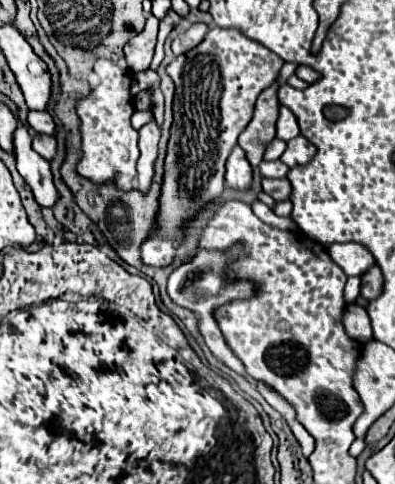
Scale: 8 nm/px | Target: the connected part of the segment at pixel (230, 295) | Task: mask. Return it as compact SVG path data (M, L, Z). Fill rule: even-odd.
M231 250L229 252L199 252L199 256L189 262L189 264L183 264L179 268L175 268L167 280L167 294L169 298L181 306L181 308L187 308L191 312L195 312L199 316L199 334L203 336L205 344L209 346L209 350L229 367L234 372L240 375L246 375L245 368L241 361L231 352L223 334L219 332L219 326L213 318L213 310L219 306L219 304L225 304L229 300L237 300L237 298L249 298L255 294L255 288L249 284L249 282L229 282L221 278L221 272L225 270L223 266L231 260Z

